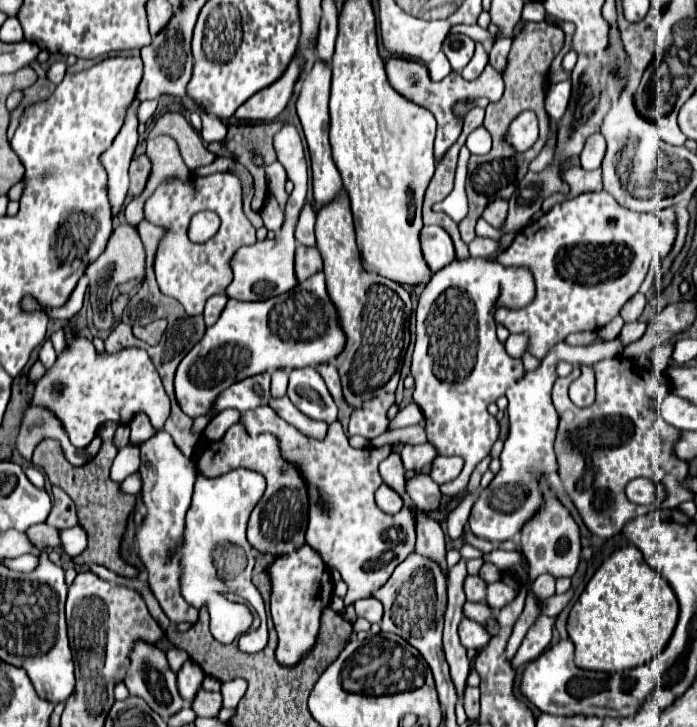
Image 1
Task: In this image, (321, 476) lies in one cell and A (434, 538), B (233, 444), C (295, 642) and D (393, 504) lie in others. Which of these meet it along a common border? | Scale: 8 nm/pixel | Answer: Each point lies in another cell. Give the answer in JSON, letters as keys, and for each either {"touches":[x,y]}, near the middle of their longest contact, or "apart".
{"A":{"touches":[415,531]},"B":{"touches":[307,494]},"C":{"touches":[318,555]},"D":{"touches":[380,508]}}

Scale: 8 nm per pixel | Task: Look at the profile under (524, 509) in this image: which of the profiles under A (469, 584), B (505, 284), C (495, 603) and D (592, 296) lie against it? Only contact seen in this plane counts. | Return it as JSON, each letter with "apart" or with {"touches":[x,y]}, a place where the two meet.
{"A":"apart","B":{"touches":[514,382]},"C":"apart","D":{"touches":[551,346]}}

